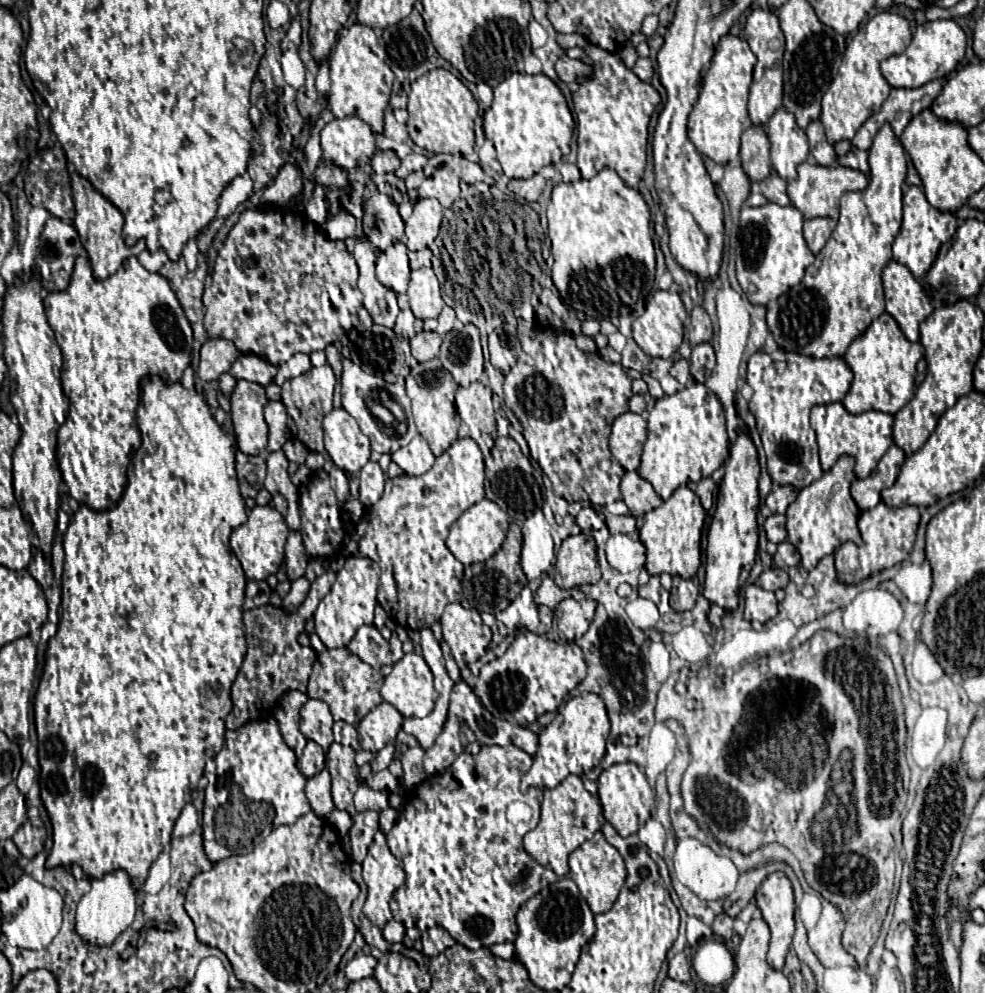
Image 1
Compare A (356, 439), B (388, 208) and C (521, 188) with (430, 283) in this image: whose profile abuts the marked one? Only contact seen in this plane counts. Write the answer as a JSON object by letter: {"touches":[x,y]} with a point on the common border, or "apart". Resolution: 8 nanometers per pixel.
{"A":"apart","B":"apart","C":"apart"}

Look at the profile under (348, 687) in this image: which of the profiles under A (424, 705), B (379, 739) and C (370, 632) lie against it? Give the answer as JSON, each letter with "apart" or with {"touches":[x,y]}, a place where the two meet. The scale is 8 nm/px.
{"A":{"touches":[380,689]},"B":{"touches":[369,711]},"C":{"touches":[362,659]}}

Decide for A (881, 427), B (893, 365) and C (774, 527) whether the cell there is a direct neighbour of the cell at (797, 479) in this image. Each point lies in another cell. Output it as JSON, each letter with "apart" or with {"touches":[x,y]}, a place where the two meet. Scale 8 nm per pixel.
{"A":{"touches":[815,432]},"B":{"touches":[851,378]},"C":"apart"}

